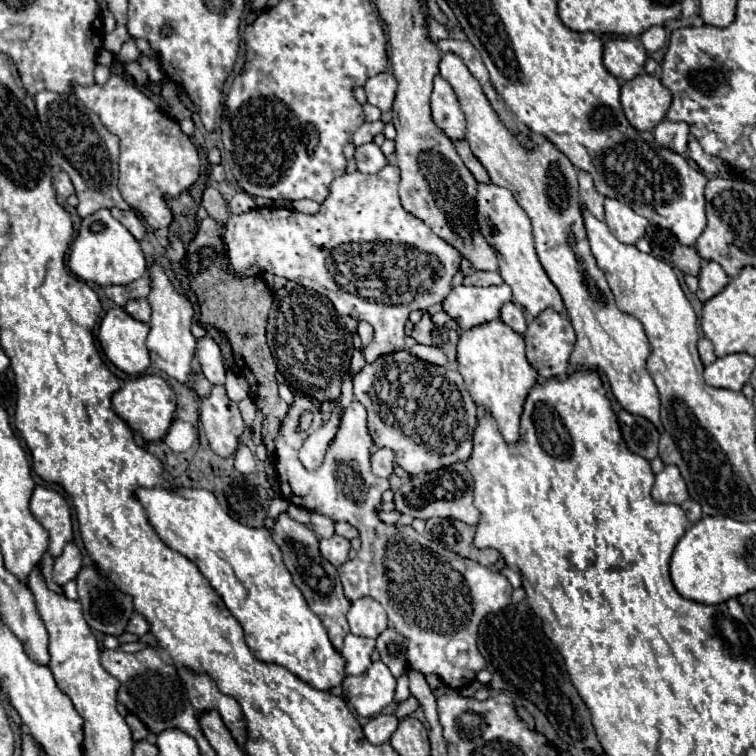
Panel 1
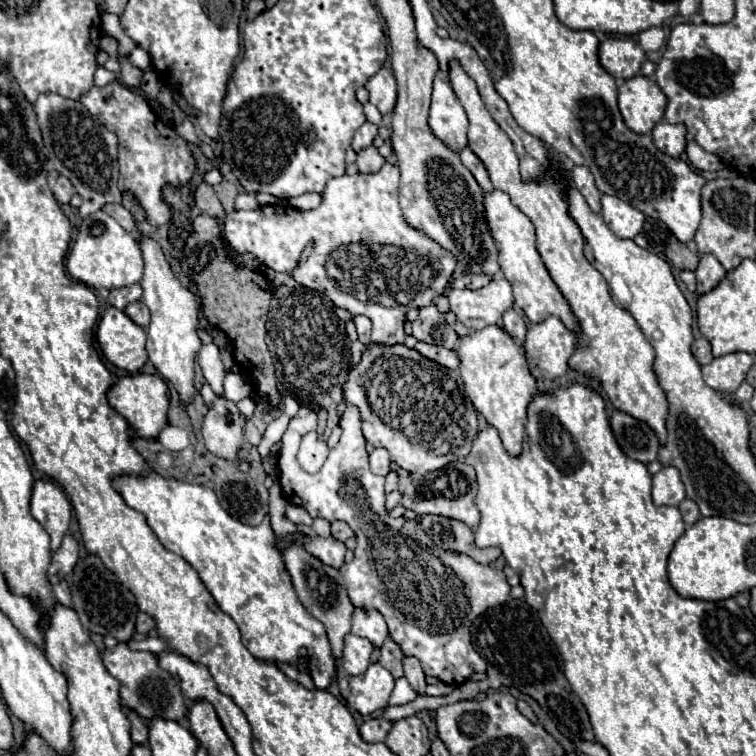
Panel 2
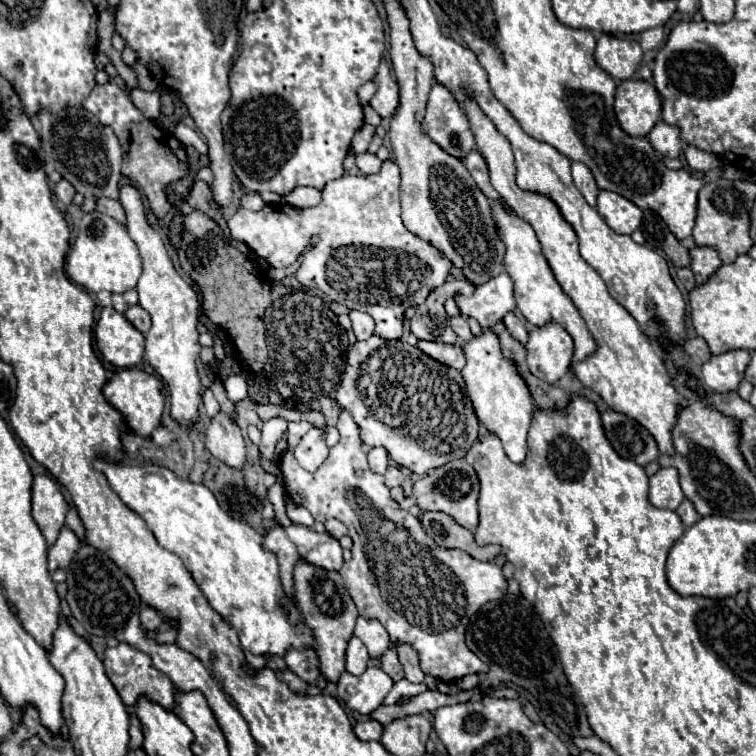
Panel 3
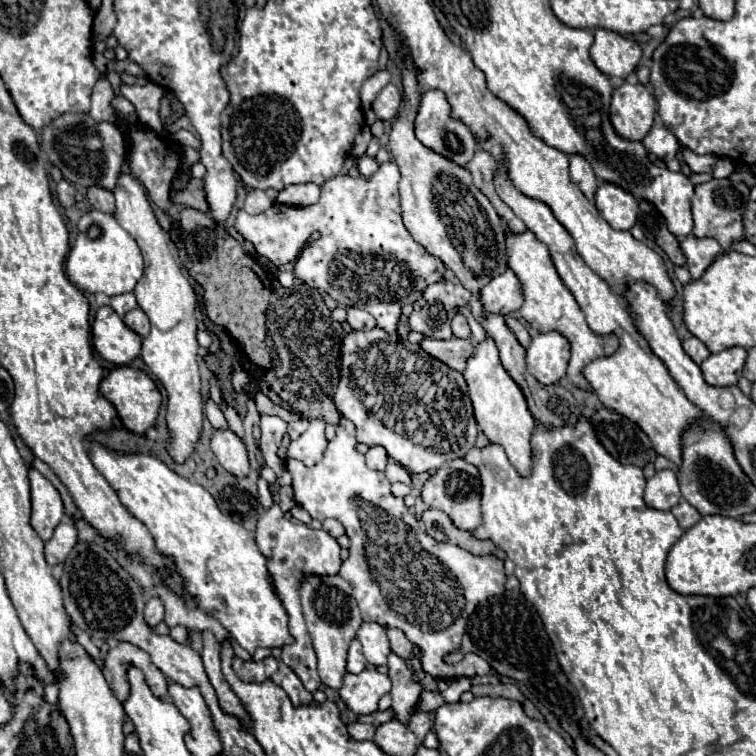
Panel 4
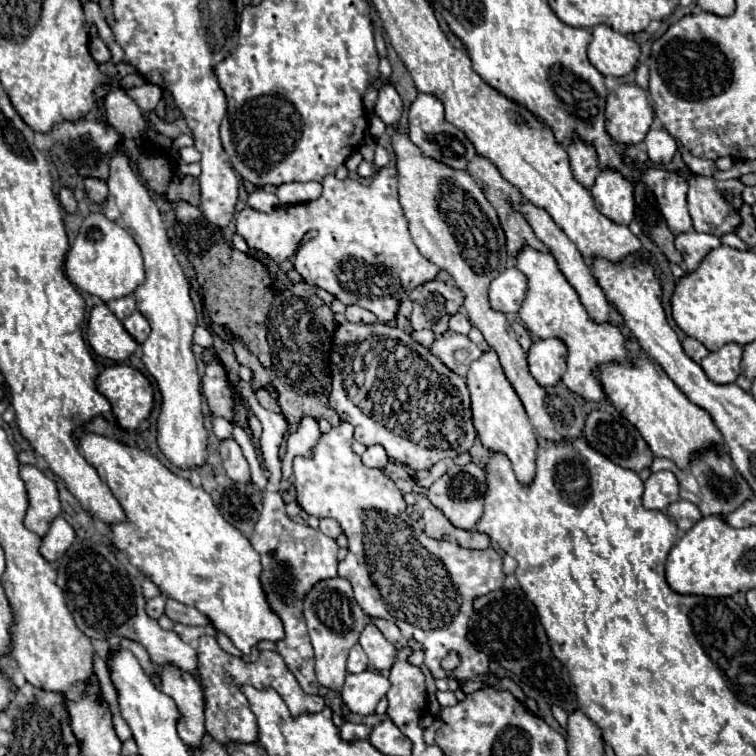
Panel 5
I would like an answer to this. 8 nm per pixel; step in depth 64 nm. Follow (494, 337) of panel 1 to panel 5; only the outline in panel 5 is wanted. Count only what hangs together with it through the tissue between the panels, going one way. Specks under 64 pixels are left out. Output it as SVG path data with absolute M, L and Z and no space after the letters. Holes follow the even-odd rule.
M488 350L480 360L476 360L466 376L470 398L472 398L472 418L474 418L474 428L482 440L482 446L490 452L502 452L514 472L520 484L528 486L534 480L536 472L536 448L538 448L538 438L534 434L534 428L524 412L524 406L520 398L516 396L512 384L508 382L498 356Z

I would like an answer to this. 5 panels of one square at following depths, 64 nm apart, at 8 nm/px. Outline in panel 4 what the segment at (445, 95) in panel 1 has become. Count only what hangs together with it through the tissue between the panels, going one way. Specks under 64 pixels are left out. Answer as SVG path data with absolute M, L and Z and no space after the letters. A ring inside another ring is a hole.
M428 90L422 94L422 100L420 100L418 112L416 112L416 120L414 120L414 134L428 150L452 160L458 166L466 166L472 160L476 146L478 146L472 132L468 132L468 128L464 128L464 124L460 124L460 120L450 118L448 100L446 100L444 92L436 92L436 90Z

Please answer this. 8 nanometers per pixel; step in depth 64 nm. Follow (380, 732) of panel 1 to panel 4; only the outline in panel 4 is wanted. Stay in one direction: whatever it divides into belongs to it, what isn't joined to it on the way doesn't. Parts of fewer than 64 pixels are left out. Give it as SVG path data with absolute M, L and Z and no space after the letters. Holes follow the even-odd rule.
M352 722L346 728L354 740L372 740L374 732L376 732L376 728L372 724L360 724L360 722Z

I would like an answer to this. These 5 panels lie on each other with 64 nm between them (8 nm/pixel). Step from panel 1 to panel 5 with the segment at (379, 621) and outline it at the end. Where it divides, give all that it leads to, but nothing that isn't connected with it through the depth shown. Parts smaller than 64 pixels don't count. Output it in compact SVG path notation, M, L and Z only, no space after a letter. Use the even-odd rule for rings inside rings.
M366 624L364 632L360 634L360 646L368 654L370 666L378 672L388 672L396 660L396 646L388 642L382 632L374 624Z

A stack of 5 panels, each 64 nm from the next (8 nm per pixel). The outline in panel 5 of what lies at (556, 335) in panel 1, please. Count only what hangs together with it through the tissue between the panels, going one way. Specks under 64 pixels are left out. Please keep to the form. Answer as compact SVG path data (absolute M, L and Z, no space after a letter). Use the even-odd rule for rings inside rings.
M558 338L536 340L528 352L528 364L540 386L556 386L566 372L566 346Z

